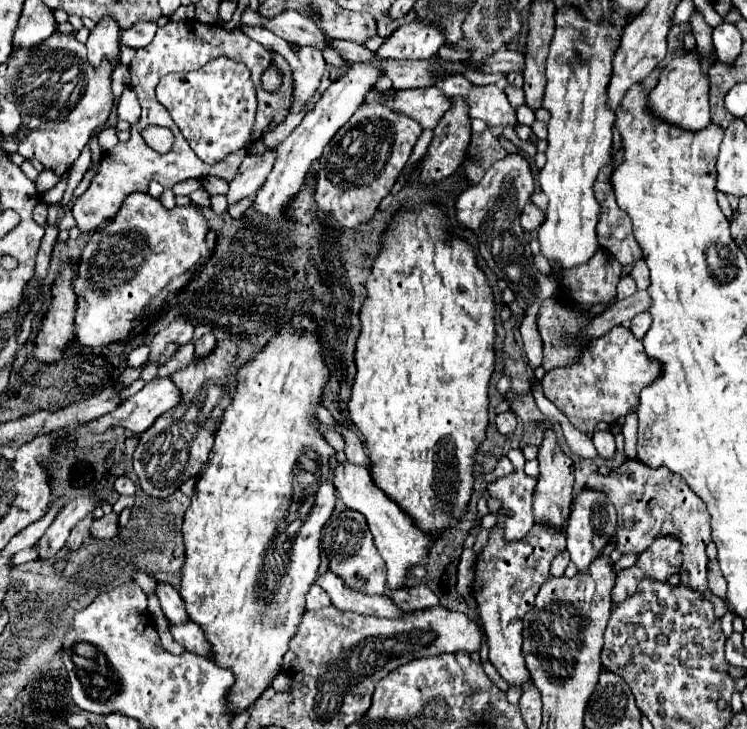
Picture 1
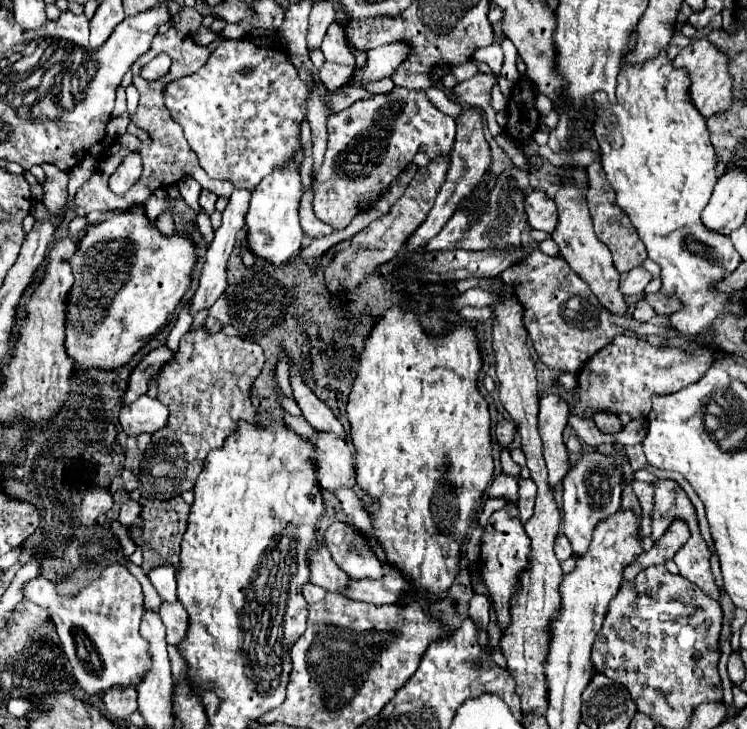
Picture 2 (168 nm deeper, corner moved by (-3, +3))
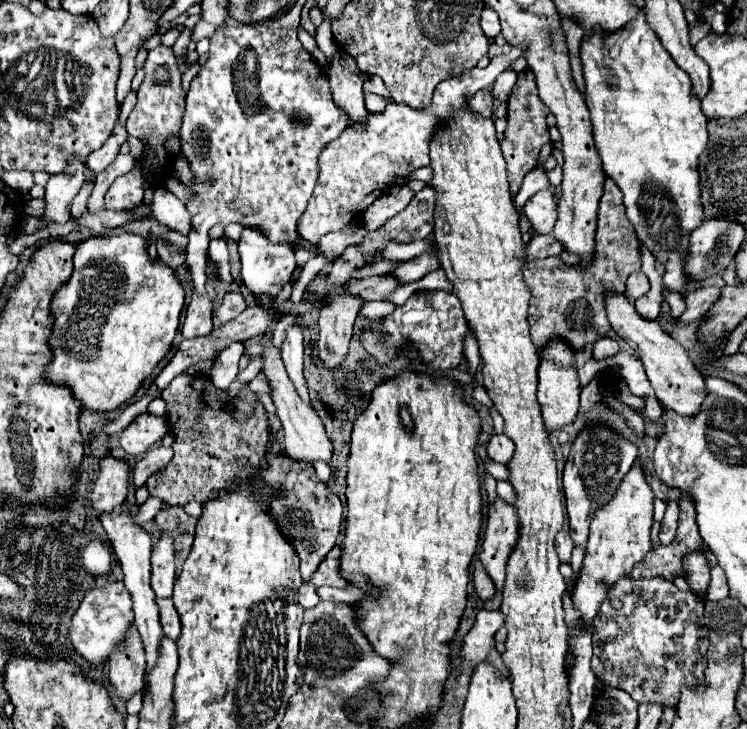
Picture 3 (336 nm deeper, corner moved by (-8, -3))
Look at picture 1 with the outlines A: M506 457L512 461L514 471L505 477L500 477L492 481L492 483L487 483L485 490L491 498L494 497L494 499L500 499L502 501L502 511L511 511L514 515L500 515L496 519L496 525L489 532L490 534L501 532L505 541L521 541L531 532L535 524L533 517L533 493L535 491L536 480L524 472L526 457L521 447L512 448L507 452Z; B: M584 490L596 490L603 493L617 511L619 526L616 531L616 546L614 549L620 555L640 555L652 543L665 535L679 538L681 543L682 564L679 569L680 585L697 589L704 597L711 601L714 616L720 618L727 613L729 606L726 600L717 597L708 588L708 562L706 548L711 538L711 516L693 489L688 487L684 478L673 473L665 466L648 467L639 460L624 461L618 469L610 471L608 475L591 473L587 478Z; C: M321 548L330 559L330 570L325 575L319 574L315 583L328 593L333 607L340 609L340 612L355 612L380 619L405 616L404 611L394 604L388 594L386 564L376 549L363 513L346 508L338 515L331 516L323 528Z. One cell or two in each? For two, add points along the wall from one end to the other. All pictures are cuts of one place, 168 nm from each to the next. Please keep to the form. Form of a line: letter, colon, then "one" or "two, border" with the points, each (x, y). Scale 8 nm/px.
A: one
B: one
C: two, border (330, 570), (349, 588), (371, 595), (387, 593)

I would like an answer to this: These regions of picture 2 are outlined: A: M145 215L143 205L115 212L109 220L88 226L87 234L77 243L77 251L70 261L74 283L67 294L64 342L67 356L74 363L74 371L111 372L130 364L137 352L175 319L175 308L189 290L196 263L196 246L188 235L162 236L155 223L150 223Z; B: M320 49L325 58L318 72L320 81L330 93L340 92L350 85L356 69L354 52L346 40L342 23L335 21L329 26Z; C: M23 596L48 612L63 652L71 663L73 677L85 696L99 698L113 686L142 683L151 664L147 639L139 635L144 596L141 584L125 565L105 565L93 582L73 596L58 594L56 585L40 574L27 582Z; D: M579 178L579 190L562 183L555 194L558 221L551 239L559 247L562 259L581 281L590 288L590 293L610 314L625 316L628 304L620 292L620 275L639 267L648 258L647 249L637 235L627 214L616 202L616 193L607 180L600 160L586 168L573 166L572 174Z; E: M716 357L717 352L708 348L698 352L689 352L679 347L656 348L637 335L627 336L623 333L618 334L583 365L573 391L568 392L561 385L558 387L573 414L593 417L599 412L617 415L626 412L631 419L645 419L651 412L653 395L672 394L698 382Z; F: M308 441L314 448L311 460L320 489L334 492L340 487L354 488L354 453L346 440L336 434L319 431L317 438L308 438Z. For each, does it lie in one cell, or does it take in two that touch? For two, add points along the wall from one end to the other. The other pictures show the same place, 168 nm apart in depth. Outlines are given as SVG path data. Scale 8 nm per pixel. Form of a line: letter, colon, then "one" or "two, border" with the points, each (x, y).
A: one
B: one
C: one
D: two, border (586, 168), (587, 191), (585, 198), (593, 230), (610, 252), (613, 265), (620, 274)
E: one
F: one

